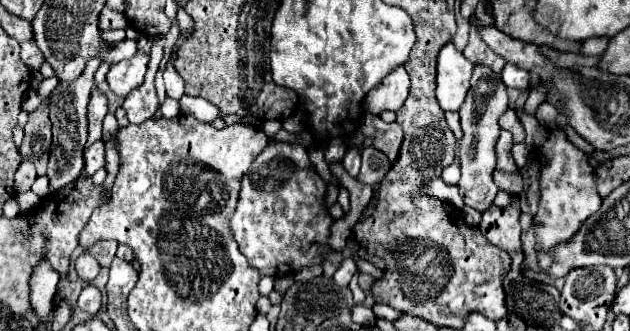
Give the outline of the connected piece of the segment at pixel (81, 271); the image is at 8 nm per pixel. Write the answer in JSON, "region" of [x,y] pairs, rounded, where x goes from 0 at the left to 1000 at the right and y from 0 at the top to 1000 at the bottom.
{"region":[[[130,764],[124,782],[121,782],[121,819],[124,831],[133,843],[133,849],[146,849],[156,819],[159,819],[159,795],[143,770],[143,764]]]}

